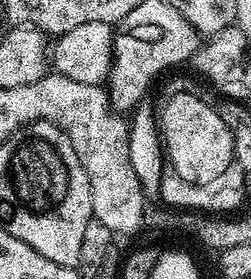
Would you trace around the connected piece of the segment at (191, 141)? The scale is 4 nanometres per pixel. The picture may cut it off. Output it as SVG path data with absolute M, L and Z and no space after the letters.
M178 92L163 108L160 108L160 137L164 145L165 159L174 168L174 173L184 182L189 184L207 184L212 178L220 178L224 170L234 163L234 151L232 150L232 134L228 126L224 126L224 118L216 114L214 104L205 104L198 96L190 92Z

